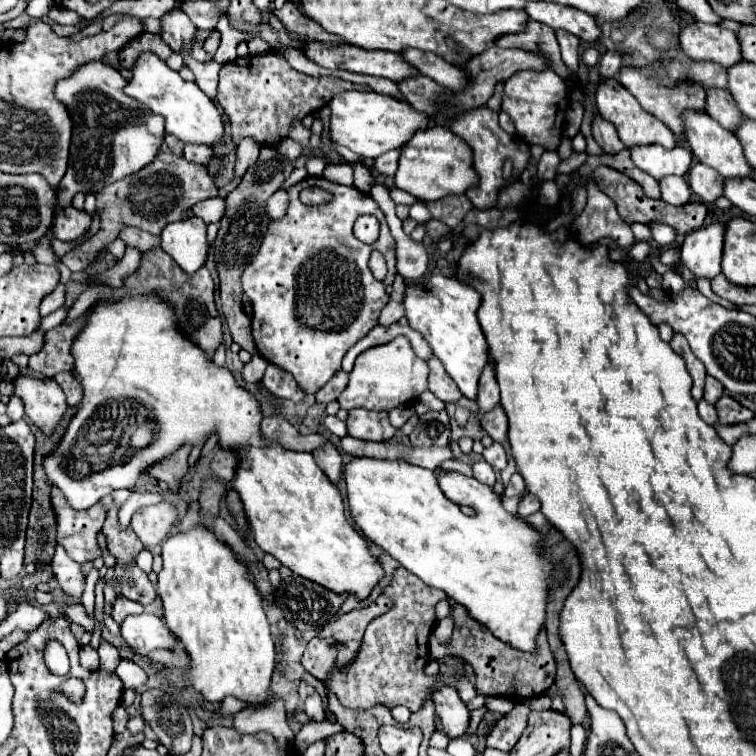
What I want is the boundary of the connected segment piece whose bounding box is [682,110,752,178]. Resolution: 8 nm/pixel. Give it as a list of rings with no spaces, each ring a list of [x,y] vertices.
[[[684,110],[682,122],[684,122],[684,134],[686,134],[686,140],[692,148],[692,154],[700,162],[718,170],[724,178],[734,178],[734,176],[746,178],[746,176],[750,176],[752,168],[742,154],[742,146],[740,146],[738,138],[730,130],[724,130],[714,118],[710,118],[706,112],[700,112],[700,110]]]

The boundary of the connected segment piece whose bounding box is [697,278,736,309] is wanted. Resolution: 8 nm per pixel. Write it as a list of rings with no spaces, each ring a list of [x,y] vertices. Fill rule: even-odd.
[[[697,278],[697,288],[702,294],[704,294],[713,302],[716,302],[728,309],[736,309],[736,306],[734,304],[719,298],[719,296],[717,296],[713,291],[711,291],[710,280],[706,280],[704,278]]]

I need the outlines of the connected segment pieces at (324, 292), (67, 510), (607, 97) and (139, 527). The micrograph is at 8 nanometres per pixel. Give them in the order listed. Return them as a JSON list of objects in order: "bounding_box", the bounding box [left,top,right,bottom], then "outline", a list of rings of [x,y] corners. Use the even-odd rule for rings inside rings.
[{"bounding_box":[242,176,396,394],"outline":[[[310,176],[300,184],[292,186],[288,194],[290,194],[288,212],[284,218],[274,220],[268,226],[268,232],[264,236],[264,242],[256,258],[246,266],[242,274],[242,288],[252,302],[252,336],[258,352],[270,364],[290,372],[298,382],[300,390],[304,390],[306,394],[316,394],[332,378],[332,374],[340,370],[340,362],[348,352],[348,348],[354,346],[362,336],[366,336],[378,324],[380,310],[390,300],[390,296],[386,294],[386,286],[394,282],[394,274],[396,274],[396,256],[394,256],[396,246],[378,204],[366,192],[360,192],[354,186],[340,186],[328,182],[326,178]],[[310,186],[328,190],[332,200],[318,206],[302,204],[298,200],[298,194],[300,190]],[[362,214],[372,214],[378,216],[380,220],[380,240],[376,240],[374,244],[360,242],[352,232],[352,224]],[[374,250],[382,252],[388,264],[388,274],[384,280],[376,280],[372,276],[372,270],[368,268],[368,260]]]},{"bounding_box":[50,486,106,564],"outline":[[[52,486],[50,488],[52,508],[56,516],[56,540],[62,544],[72,560],[78,564],[92,562],[100,556],[100,548],[96,544],[96,534],[102,530],[106,518],[106,506],[96,504],[88,510],[74,510],[64,500],[62,492]]]},{"bounding_box":[596,78,676,148],"outline":[[[600,78],[598,80],[596,106],[598,106],[598,112],[602,114],[602,118],[606,118],[608,122],[612,122],[616,126],[618,136],[626,148],[632,148],[636,144],[662,144],[664,148],[676,146],[676,136],[672,134],[672,130],[668,130],[664,126],[664,122],[660,122],[658,118],[652,118],[652,114],[642,110],[642,106],[636,102],[636,98],[624,86],[620,86],[614,78]]]},{"bounding_box":[130,502,178,548],"outline":[[[160,502],[136,510],[130,526],[136,532],[136,536],[142,540],[144,548],[150,548],[160,544],[168,536],[170,528],[176,524],[176,518],[178,518],[176,508],[168,502]]]}]

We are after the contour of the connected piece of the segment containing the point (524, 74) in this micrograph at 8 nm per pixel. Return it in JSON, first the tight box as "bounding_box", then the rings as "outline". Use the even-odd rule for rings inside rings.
{"bounding_box":[500,70,566,150],"outline":[[[522,70],[512,74],[512,78],[508,78],[504,84],[500,110],[512,118],[518,136],[528,144],[538,144],[544,150],[558,150],[566,108],[566,82],[554,70]]]}

